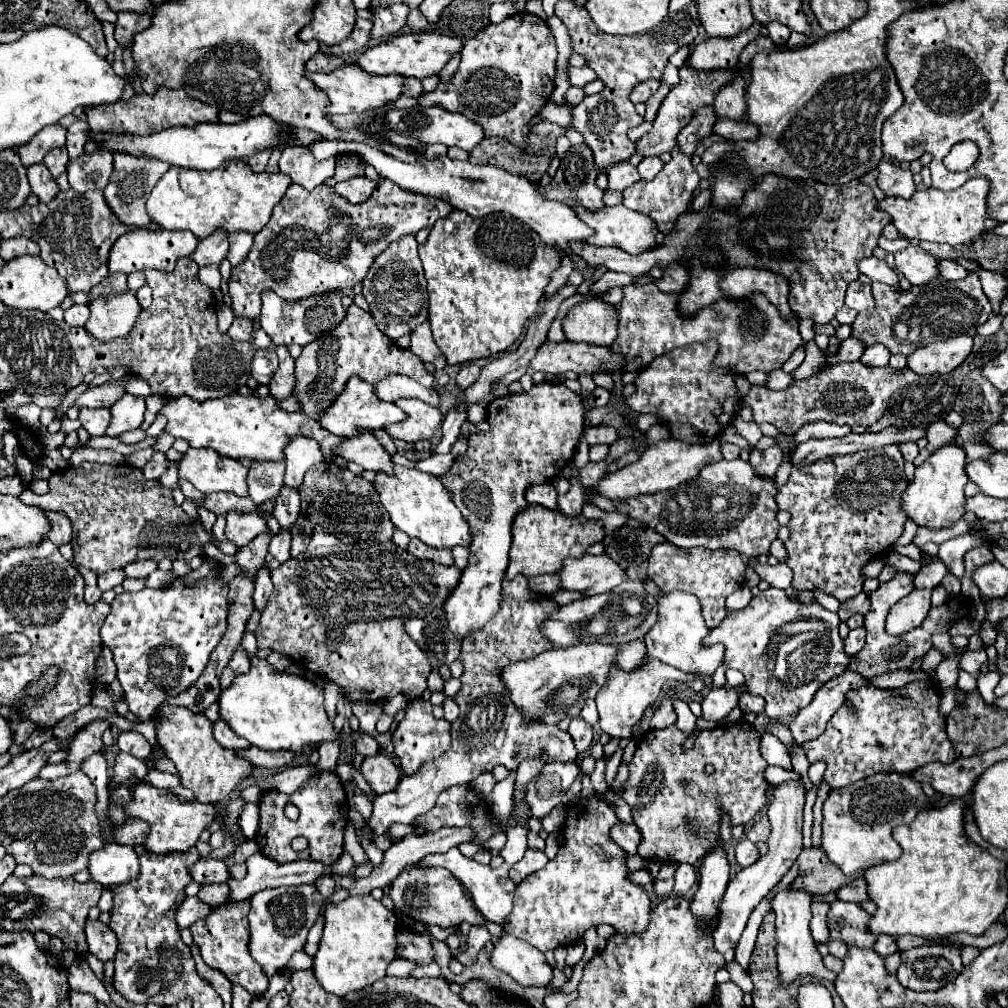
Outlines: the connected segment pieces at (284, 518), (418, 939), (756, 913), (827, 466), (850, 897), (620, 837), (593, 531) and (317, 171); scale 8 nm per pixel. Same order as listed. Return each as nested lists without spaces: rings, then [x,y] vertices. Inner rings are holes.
[[[282,487],[274,507],[274,517],[278,519],[280,527],[292,529],[298,519],[298,511],[300,511],[300,495],[294,489],[290,491],[288,487]]]
[[[412,929],[398,931],[398,955],[418,965],[428,965],[434,961],[434,949],[430,945],[430,937],[414,933]]]
[[[768,893],[762,903],[758,903],[758,907],[752,911],[750,919],[748,919],[748,925],[738,941],[738,947],[736,947],[736,961],[740,963],[740,967],[748,973],[748,965],[750,965],[750,957],[752,957],[752,951],[754,951],[754,943],[756,943],[756,935],[758,935],[758,929],[760,929],[760,923],[764,919],[764,915],[772,909],[770,907],[772,903],[772,895]]]
[[[898,445],[850,455],[834,455],[830,459],[818,459],[818,463],[810,463],[810,467],[792,467],[788,483],[776,495],[776,503],[780,509],[786,509],[792,515],[788,525],[790,539],[784,543],[784,547],[790,555],[786,565],[794,573],[794,587],[820,587],[838,601],[846,601],[862,593],[862,565],[876,555],[884,555],[904,531],[906,515],[902,515],[902,493],[906,487],[908,481],[904,475],[904,459]]]
[[[864,877],[852,881],[848,887],[842,887],[838,891],[838,897],[842,901],[856,901],[856,903],[864,903],[864,901],[870,901],[868,897],[868,883]]]
[[[618,823],[616,827],[612,827],[610,837],[630,855],[638,853],[638,841],[640,841],[640,831],[634,825],[628,823]]]
[[[530,505],[520,515],[516,515],[512,525],[512,549],[510,563],[506,569],[506,579],[514,579],[518,573],[532,575],[548,575],[558,573],[562,569],[562,561],[568,557],[582,557],[586,549],[604,539],[604,527],[598,521],[588,521],[586,517],[566,517],[562,511],[546,511],[546,507]]]
[[[304,145],[284,147],[280,157],[280,171],[286,173],[294,183],[306,187],[308,191],[324,183],[326,179],[332,179],[334,165],[336,165],[334,157],[324,161],[314,159],[314,155],[310,155],[310,149]]]

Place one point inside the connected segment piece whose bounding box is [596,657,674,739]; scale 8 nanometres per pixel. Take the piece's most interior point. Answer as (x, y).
(621, 702)

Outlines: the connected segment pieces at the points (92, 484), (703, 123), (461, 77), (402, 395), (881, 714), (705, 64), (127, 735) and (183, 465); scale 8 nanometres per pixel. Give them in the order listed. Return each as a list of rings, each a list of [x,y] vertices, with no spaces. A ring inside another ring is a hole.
[[[86,461],[80,467],[54,471],[48,483],[50,491],[46,495],[36,495],[26,489],[20,499],[28,505],[66,513],[74,531],[74,561],[96,575],[146,559],[156,563],[162,559],[188,561],[202,555],[204,543],[216,545],[226,555],[234,555],[238,551],[234,543],[220,541],[212,531],[208,533],[200,519],[190,519],[184,509],[176,505],[168,487],[164,487],[158,479],[146,479],[142,469],[128,463],[102,465]]]
[[[712,107],[698,109],[698,113],[694,113],[694,119],[678,133],[680,151],[684,155],[692,157],[696,153],[696,147],[702,143],[702,139],[712,133],[714,123],[716,123],[716,117],[714,117],[714,109]]]
[[[516,13],[502,23],[492,23],[476,37],[466,39],[458,71],[430,93],[420,95],[420,105],[438,105],[458,111],[480,123],[488,137],[504,137],[522,153],[528,153],[532,119],[548,103],[554,91],[556,39],[548,23],[538,15]]]
[[[390,375],[374,385],[374,391],[384,401],[398,401],[398,399],[420,399],[432,407],[438,407],[438,391],[422,387],[418,381],[404,377],[404,375]]]
[[[914,681],[900,689],[864,685],[850,691],[846,703],[828,721],[826,731],[802,747],[810,763],[820,759],[828,763],[824,779],[832,789],[842,789],[876,773],[910,773],[932,761],[952,763],[956,755],[946,735],[944,717],[938,713],[938,703],[940,691],[932,681]],[[850,705],[856,707],[854,713],[848,711]]]
[[[754,23],[746,33],[730,37],[730,39],[706,39],[696,45],[692,55],[688,57],[688,67],[694,71],[716,71],[716,69],[734,69],[738,65],[740,51],[748,45],[748,41],[756,39],[760,25]]]
[[[124,731],[124,733],[118,737],[116,743],[118,743],[120,751],[126,751],[126,753],[138,757],[138,759],[146,759],[146,757],[150,755],[150,751],[152,751],[150,743],[148,743],[148,741],[144,739],[144,735],[138,733],[138,731]]]
[[[188,449],[178,463],[178,475],[190,481],[202,493],[226,491],[248,497],[248,469],[238,461],[208,449]]]

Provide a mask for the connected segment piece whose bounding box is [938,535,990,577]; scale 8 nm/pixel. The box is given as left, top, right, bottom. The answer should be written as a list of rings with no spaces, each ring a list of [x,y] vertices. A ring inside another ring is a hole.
[[[960,535],[956,539],[948,539],[946,543],[940,545],[938,551],[938,559],[950,569],[950,573],[954,573],[956,577],[964,575],[964,553],[970,551],[972,547],[978,546],[990,547],[990,543],[984,539],[974,539],[972,535]]]

